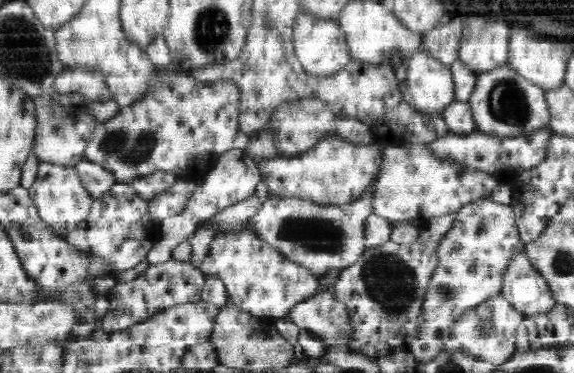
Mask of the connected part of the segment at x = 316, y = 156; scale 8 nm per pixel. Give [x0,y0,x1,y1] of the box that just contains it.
[256,134,382,204]

